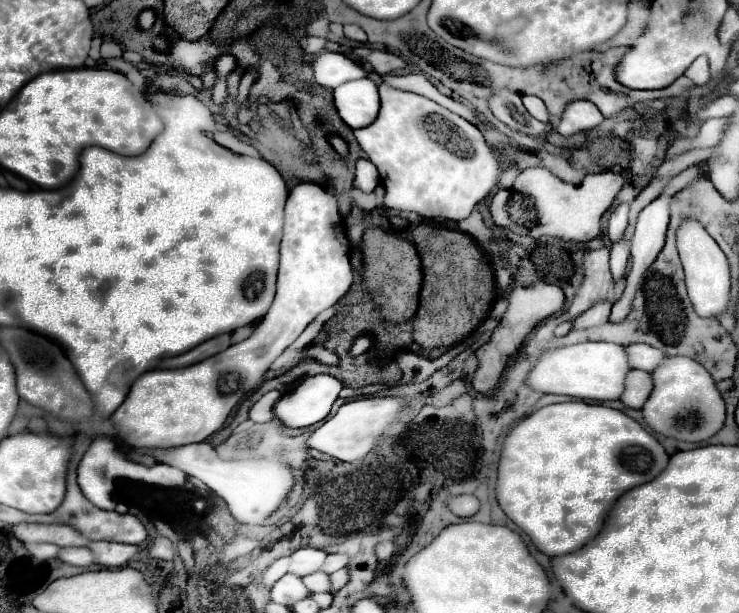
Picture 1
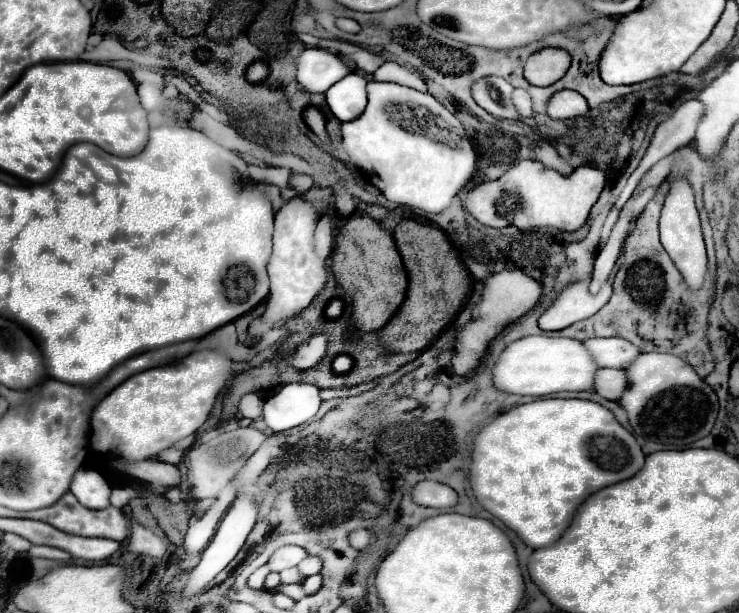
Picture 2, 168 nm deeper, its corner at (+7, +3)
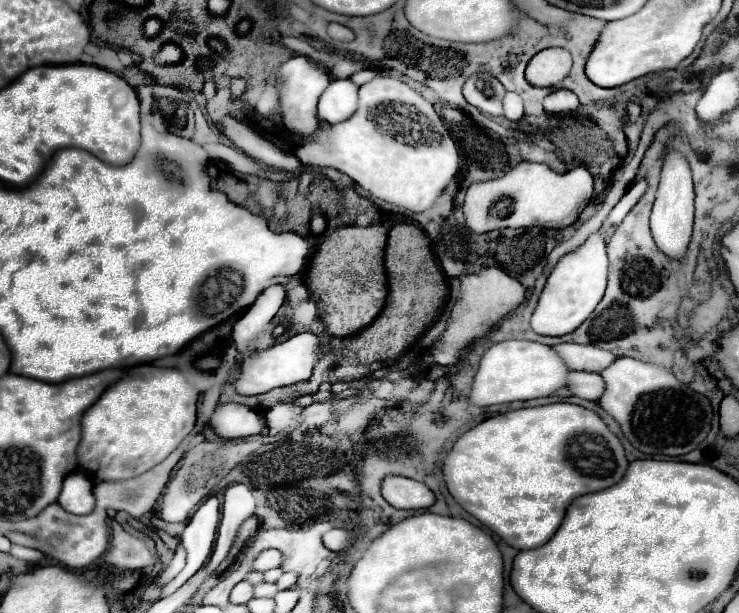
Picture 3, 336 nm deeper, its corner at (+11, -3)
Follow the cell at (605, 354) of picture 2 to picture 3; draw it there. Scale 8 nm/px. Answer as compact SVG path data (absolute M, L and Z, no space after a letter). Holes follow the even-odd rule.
M558 344L554 350L562 356L562 360L568 364L570 370L586 370L586 372L602 372L612 364L618 356L602 350L602 348L592 348L588 344Z

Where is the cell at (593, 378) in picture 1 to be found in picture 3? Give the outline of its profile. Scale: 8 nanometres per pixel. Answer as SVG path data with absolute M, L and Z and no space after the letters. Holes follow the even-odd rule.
M504 340L484 352L472 384L470 402L476 406L492 406L552 396L566 386L564 376L568 376L568 372L570 368L564 368L564 360L552 352L552 346L528 340Z

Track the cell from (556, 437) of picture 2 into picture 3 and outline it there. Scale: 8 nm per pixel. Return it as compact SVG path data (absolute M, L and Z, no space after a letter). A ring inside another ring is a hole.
M548 404L496 414L462 434L444 458L444 480L454 500L468 514L512 548L530 550L546 544L556 534L564 512L574 498L618 484L626 474L626 468L628 460L620 440L596 412L576 404Z

